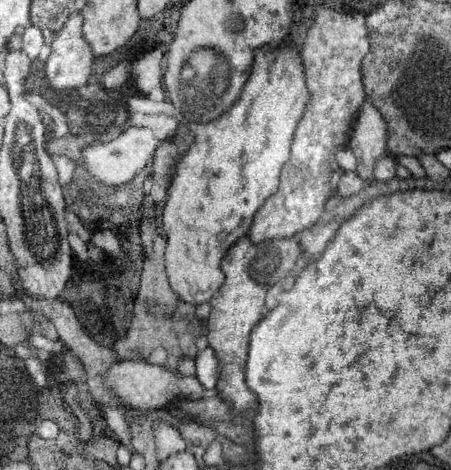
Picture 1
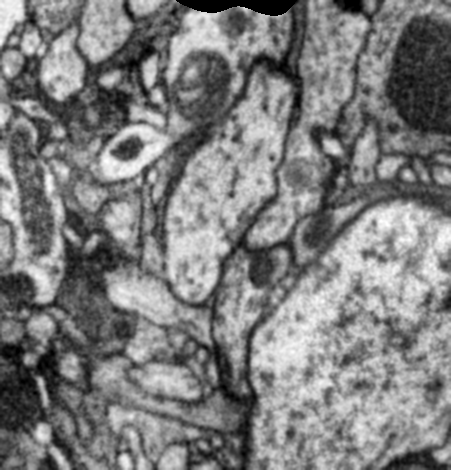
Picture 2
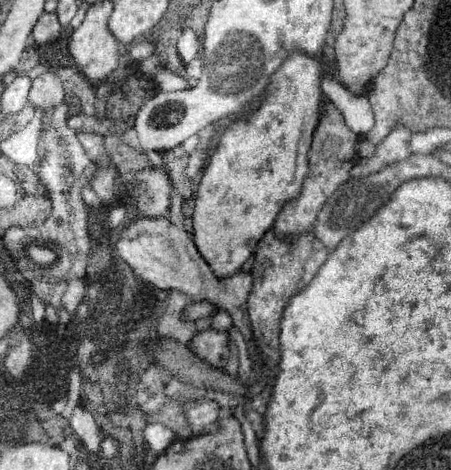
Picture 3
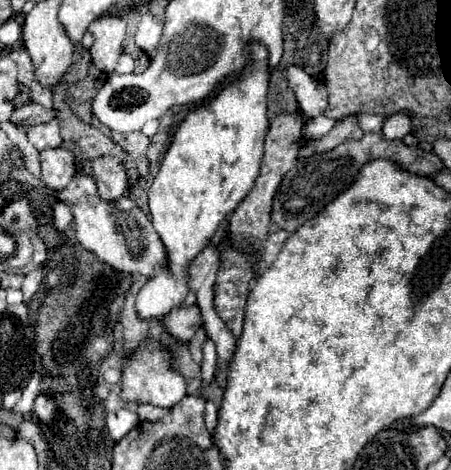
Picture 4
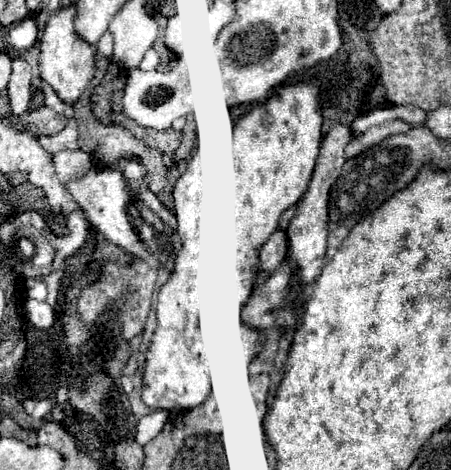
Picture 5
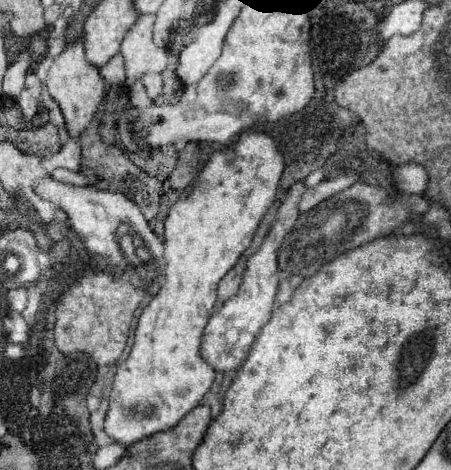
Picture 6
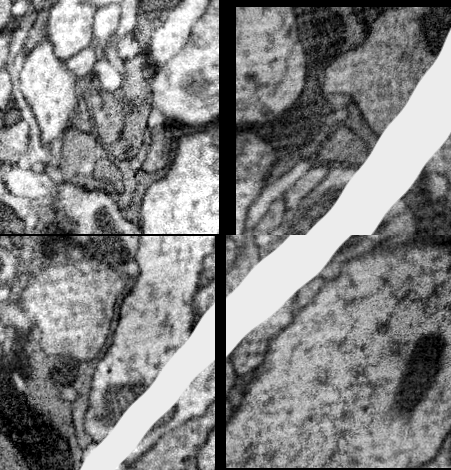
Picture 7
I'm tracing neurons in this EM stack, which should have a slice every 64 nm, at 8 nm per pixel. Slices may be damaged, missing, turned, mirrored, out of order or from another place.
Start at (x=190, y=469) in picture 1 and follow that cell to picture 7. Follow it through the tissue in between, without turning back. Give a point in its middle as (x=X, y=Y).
(x=153, y=360)

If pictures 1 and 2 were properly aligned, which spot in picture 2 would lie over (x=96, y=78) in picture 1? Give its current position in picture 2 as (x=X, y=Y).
(x=93, y=80)

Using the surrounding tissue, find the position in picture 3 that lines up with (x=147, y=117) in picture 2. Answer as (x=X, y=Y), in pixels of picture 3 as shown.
(x=181, y=90)

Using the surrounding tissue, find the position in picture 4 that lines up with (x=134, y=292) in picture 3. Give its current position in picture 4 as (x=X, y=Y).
(x=94, y=280)

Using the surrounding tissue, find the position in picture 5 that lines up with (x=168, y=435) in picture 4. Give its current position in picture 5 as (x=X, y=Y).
(x=196, y=435)

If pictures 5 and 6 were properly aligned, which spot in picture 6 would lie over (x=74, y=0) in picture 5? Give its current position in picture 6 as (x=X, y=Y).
(x=90, y=20)

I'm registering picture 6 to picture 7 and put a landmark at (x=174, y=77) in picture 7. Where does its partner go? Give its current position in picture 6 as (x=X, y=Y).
(x=206, y=93)

